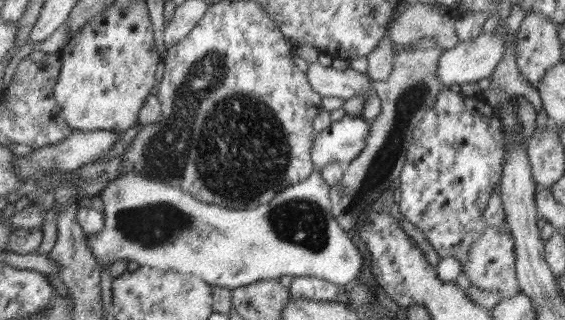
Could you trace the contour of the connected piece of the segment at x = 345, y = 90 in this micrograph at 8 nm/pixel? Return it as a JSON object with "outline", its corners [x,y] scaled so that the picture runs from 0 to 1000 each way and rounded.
{"outline":[[[561,191],[549,200],[542,238],[550,275],[570,309],[598,306],[612,316],[625,297],[660,284],[651,231],[635,228],[621,206],[607,222],[598,222],[586,206],[568,203]]]}

